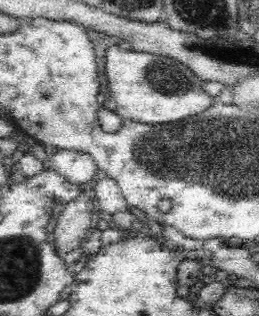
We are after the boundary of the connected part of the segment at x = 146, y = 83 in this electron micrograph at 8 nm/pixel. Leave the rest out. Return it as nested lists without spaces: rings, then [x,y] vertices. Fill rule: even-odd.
[[[110,45],[105,61],[110,97],[116,103],[117,115],[123,120],[156,126],[199,115],[216,102],[201,88],[203,83],[193,70],[173,58],[133,50],[121,51],[119,46]]]

